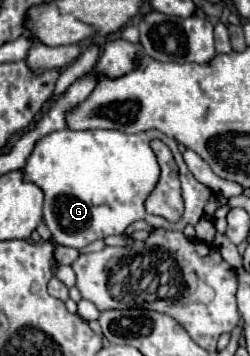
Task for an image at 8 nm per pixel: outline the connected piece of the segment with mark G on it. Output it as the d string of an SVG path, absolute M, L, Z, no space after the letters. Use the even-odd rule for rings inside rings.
M101 129L55 131L35 145L25 165L25 179L39 185L45 193L43 215L55 243L75 249L83 249L85 245L109 235L123 235L123 231L139 219L147 221L153 229L183 231L189 223L195 225L203 217L205 203L213 197L213 191L199 183L187 169L177 149L177 141L161 131L141 131L133 135ZM153 139L161 139L165 145L169 145L179 165L185 197L185 213L179 223L169 223L145 211L145 199L159 181L159 163L151 149Z

